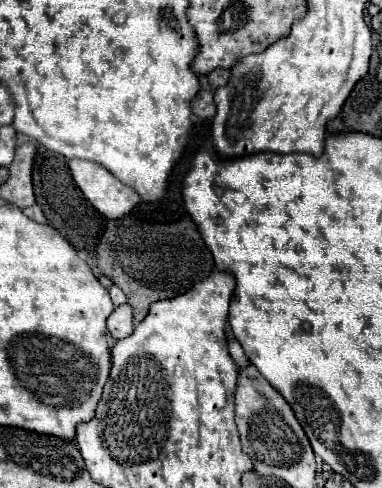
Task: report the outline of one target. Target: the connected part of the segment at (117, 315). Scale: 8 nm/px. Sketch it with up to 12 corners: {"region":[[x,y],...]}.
{"region":[[124,303],[108,317],[108,331],[124,339],[134,331],[134,307]]}

